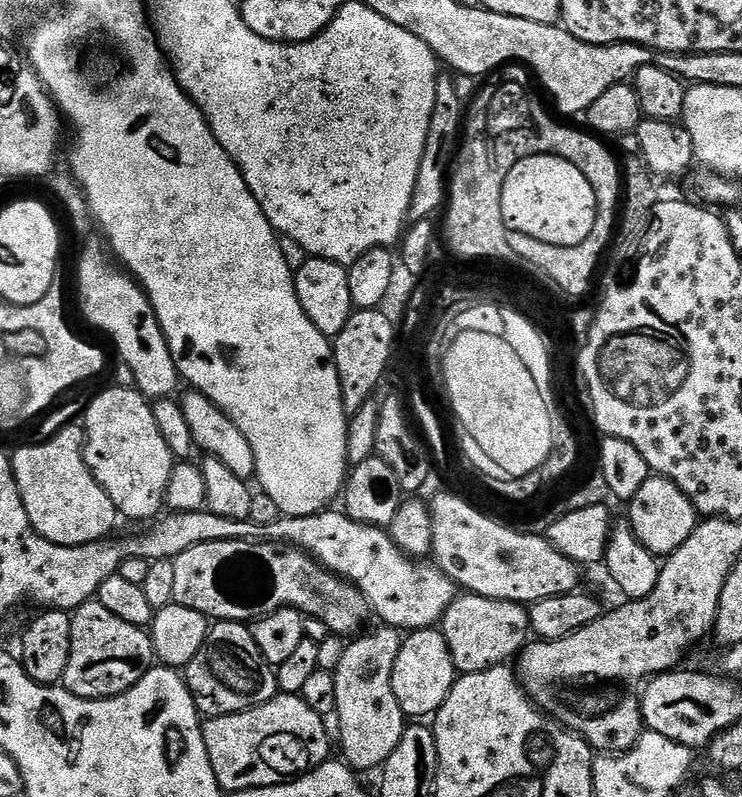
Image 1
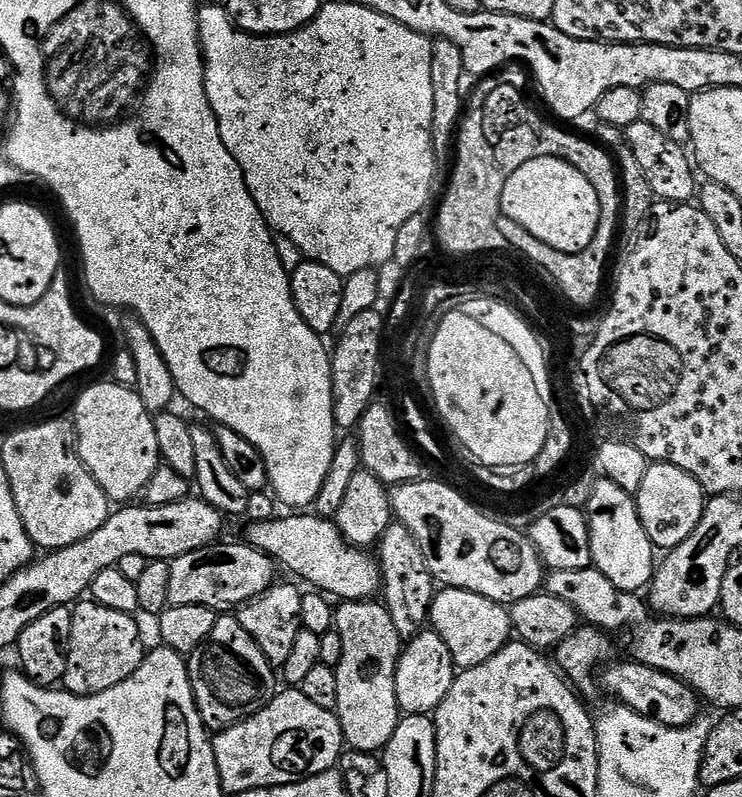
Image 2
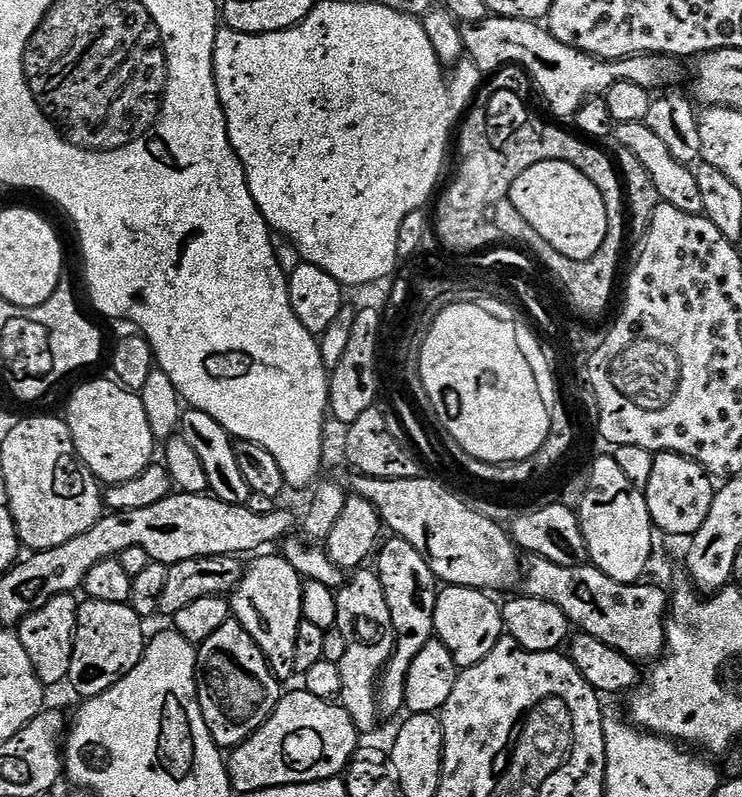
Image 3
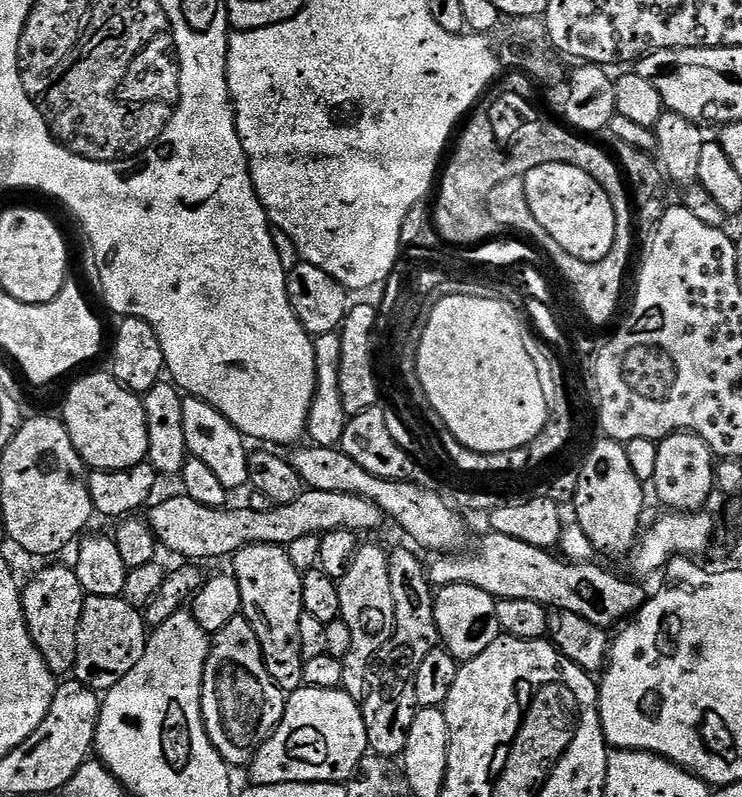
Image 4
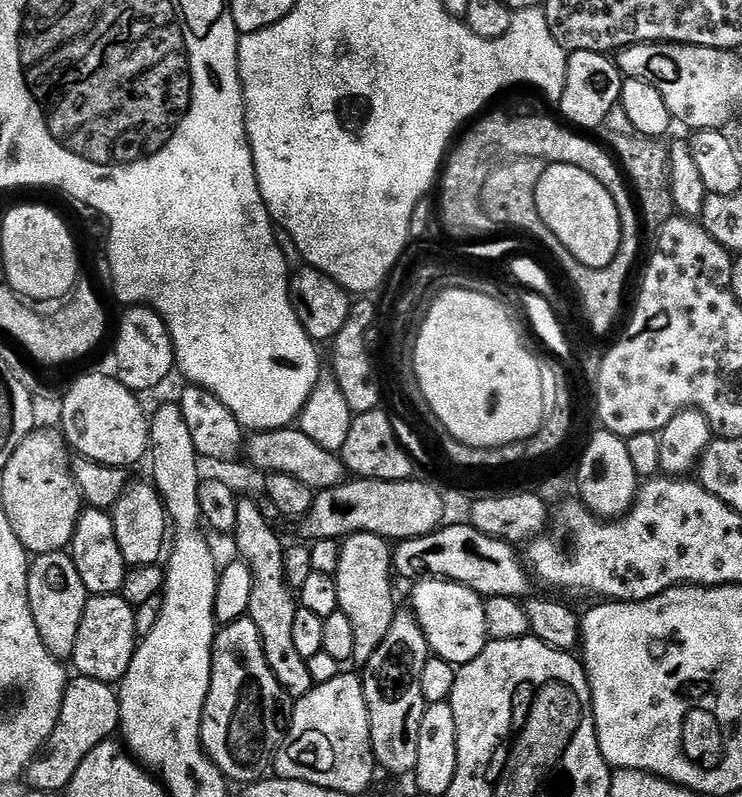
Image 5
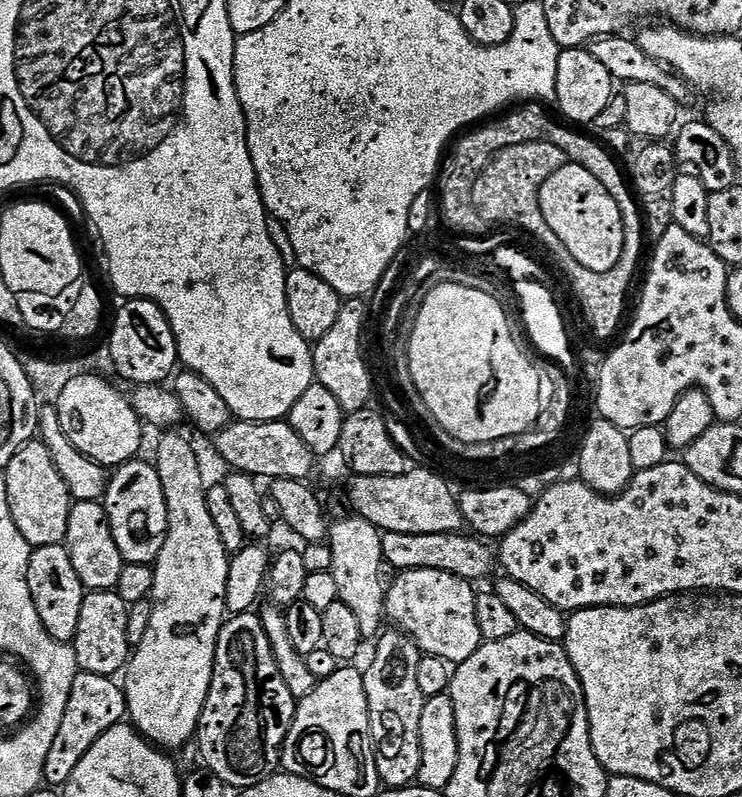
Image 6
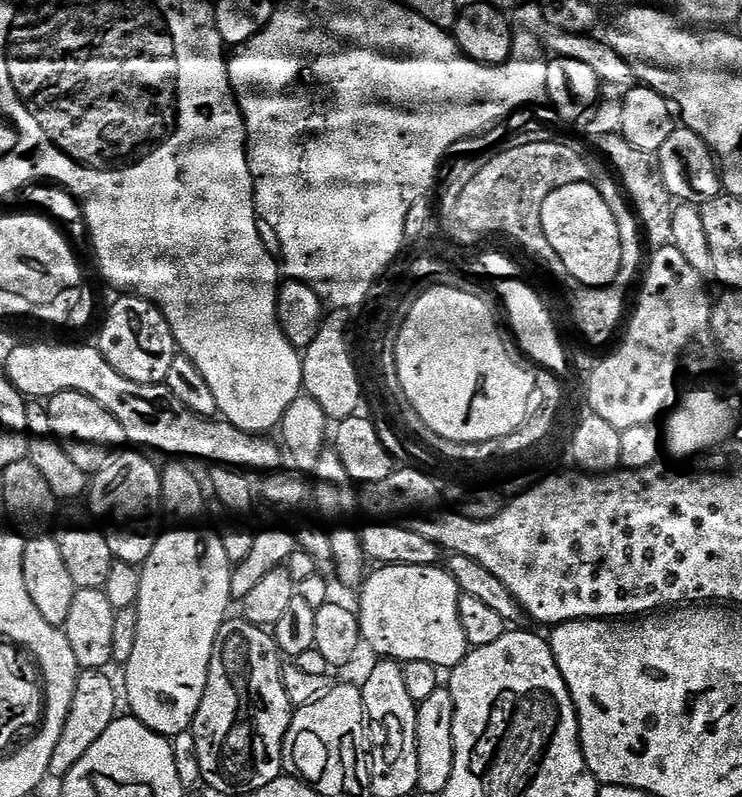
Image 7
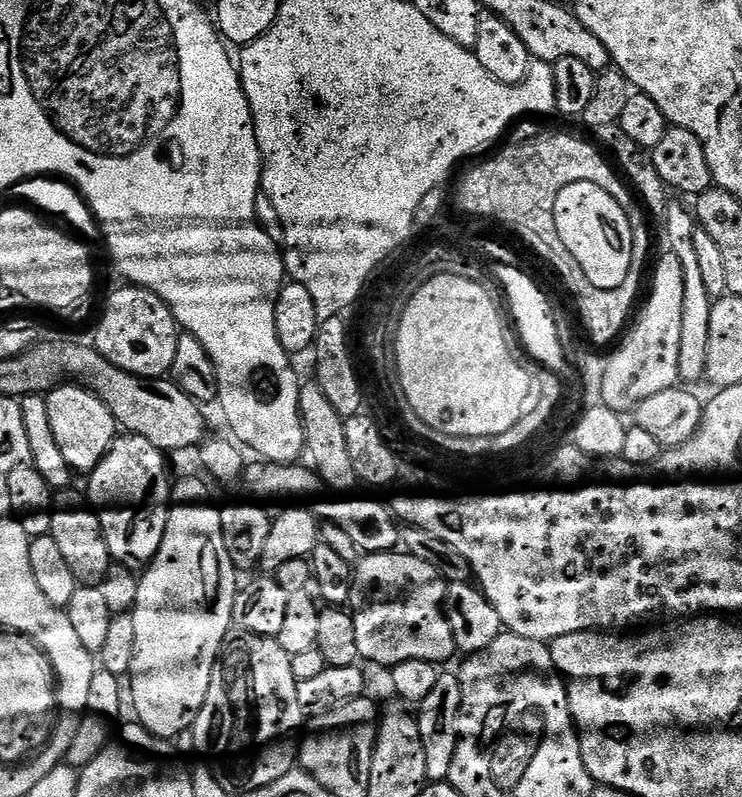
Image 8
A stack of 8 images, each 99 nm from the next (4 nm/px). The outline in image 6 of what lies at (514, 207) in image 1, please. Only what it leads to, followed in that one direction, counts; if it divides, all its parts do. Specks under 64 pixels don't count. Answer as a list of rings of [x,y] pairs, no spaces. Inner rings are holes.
[[[566,162],[558,170],[554,170],[554,174],[550,174],[546,182],[542,182],[540,205],[542,206],[542,218],[546,218],[546,226],[550,226],[554,234],[558,234],[562,246],[570,250],[570,254],[582,267],[591,272],[609,272],[618,266],[618,262],[624,256],[622,214],[618,210],[618,202],[610,198],[606,186],[602,186],[602,182],[598,182],[598,178],[590,174],[590,170],[571,162]]]

